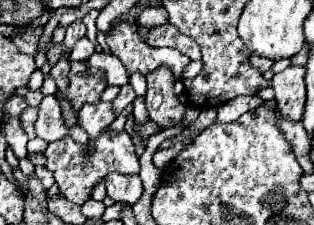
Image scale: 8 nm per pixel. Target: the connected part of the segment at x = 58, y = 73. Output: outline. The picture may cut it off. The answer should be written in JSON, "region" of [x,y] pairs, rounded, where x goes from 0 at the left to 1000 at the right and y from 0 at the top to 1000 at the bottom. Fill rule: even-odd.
{"region":[[[194,249],[188,258],[188,276],[162,302],[162,338],[169,338],[169,356],[182,364],[182,409],[201,409],[201,400],[213,400],[213,320],[220,320],[220,276],[207,276],[213,267],[213,249]]]}

